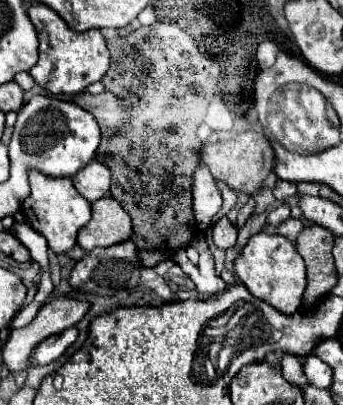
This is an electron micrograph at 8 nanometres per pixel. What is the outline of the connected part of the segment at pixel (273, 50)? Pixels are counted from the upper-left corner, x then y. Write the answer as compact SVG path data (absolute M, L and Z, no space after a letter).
M270 40L262 42L262 44L258 46L258 50L256 50L258 68L260 68L260 70L270 68L270 66L274 64L274 60L276 60L276 54L278 54L278 46L276 46L274 42L270 42Z

